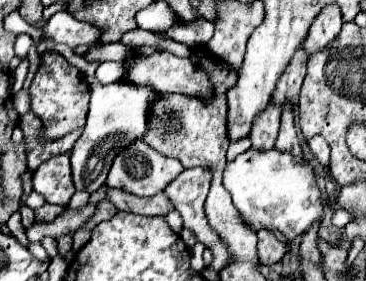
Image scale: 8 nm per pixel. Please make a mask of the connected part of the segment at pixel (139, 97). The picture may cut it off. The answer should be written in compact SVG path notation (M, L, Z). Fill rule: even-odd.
M42 39L37 46L38 53L42 54L48 50L65 56L73 66L77 66L87 76L87 82L91 88L91 106L89 106L89 114L87 114L87 126L71 150L71 168L73 168L75 188L95 192L105 184L113 158L125 146L131 146L135 140L143 140L143 136L147 132L147 116L151 112L151 104L161 96L161 92L155 90L151 84L131 84L131 82L123 82L123 80L111 82L111 84L101 84L95 78L97 66L83 60L79 54L75 54L73 48L55 43L50 39Z

